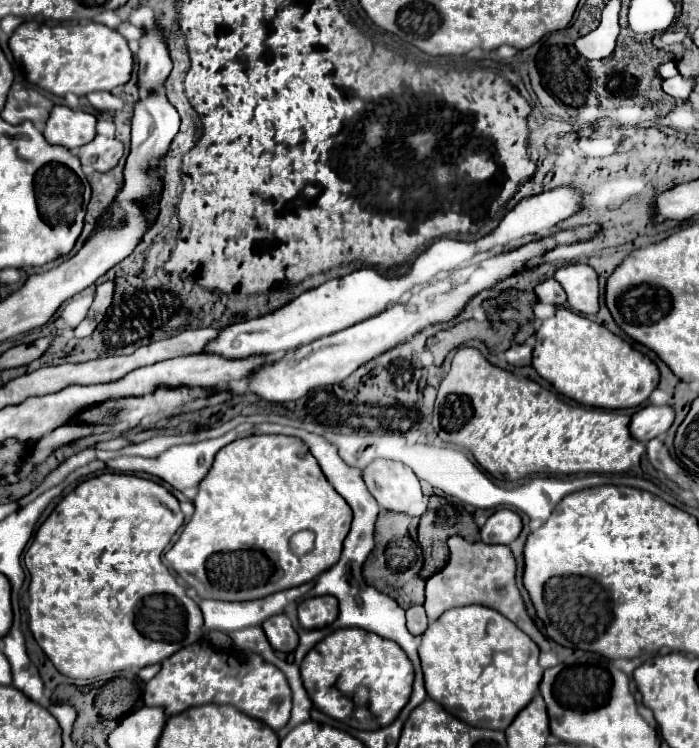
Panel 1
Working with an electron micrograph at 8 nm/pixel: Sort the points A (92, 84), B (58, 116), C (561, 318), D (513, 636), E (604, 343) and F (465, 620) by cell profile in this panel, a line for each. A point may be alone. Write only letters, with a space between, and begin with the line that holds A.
A
B
C E
D F

